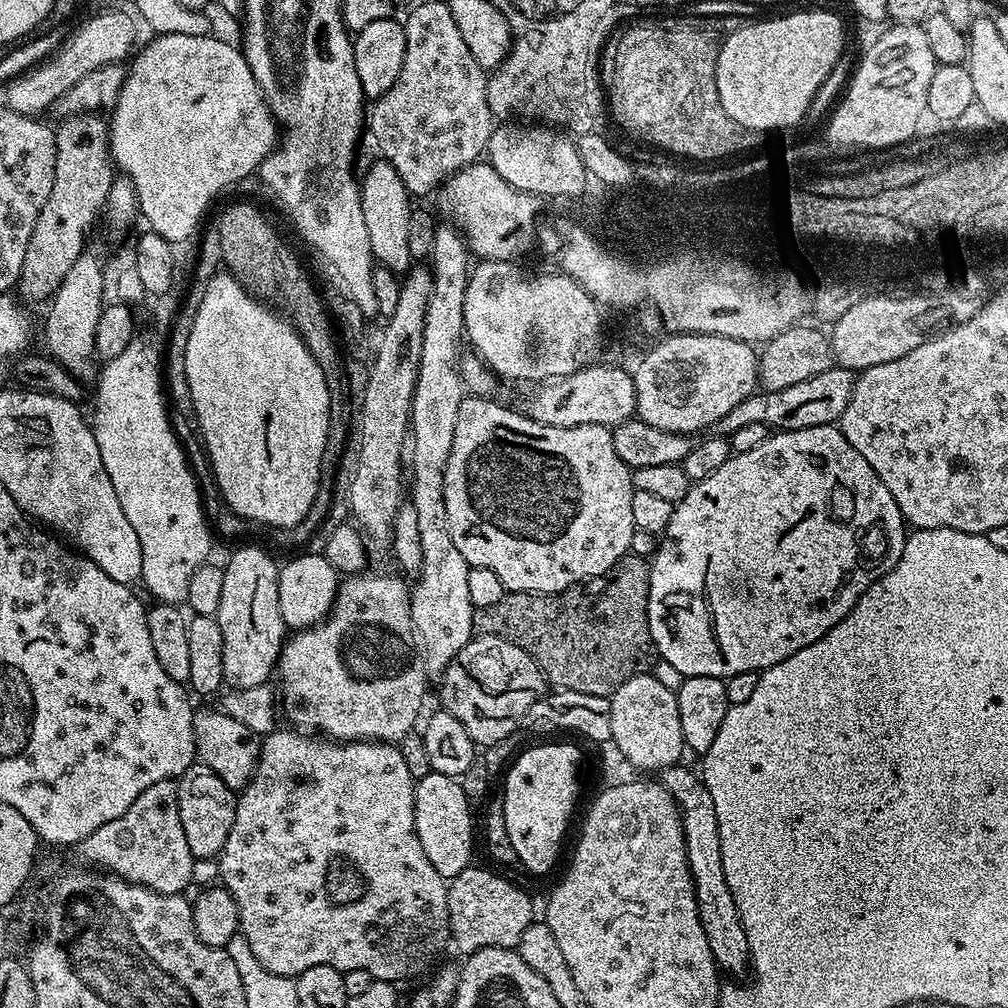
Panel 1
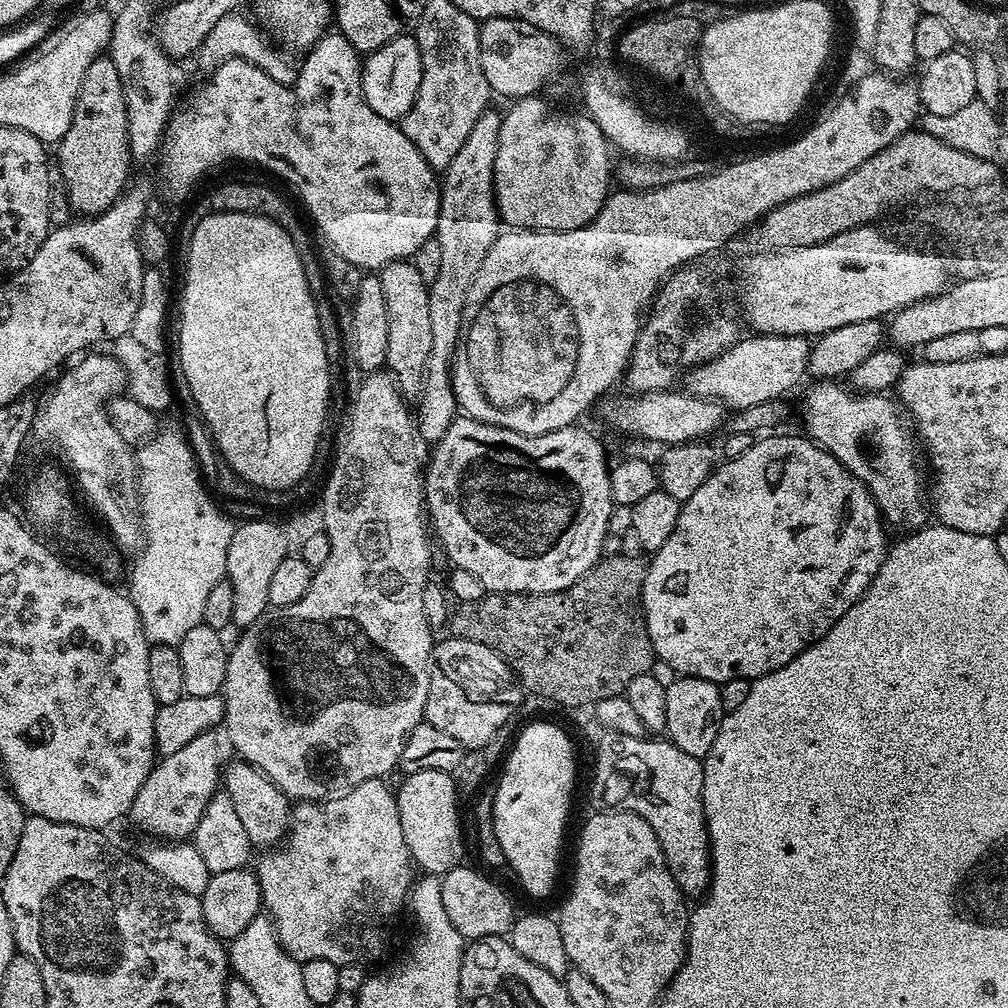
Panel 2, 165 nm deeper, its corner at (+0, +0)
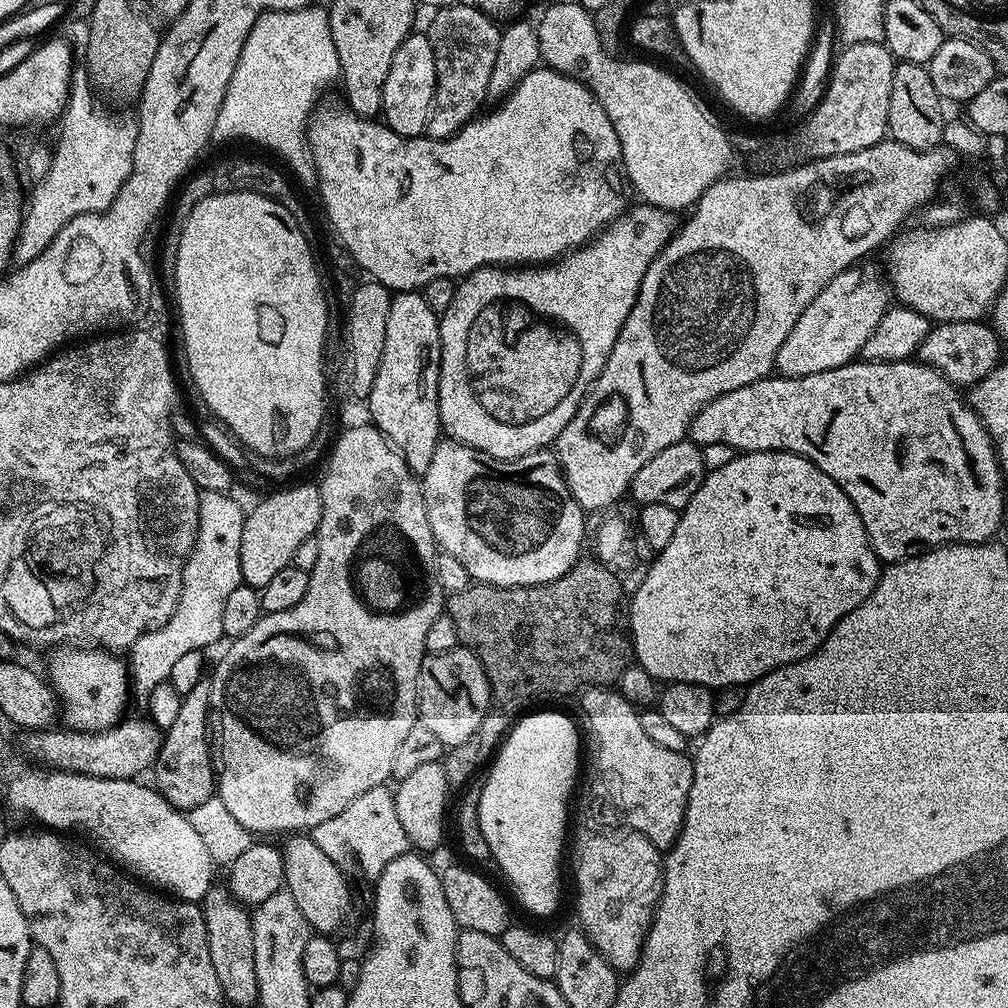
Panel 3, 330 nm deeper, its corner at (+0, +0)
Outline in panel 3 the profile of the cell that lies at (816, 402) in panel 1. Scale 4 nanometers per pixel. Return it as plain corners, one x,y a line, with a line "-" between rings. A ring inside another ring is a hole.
978,320
940,322
929,327
928,334
917,350
915,359
941,372
952,384
971,386
982,378
986,378
986,374
993,372
996,365
1001,363
1000,347
1002,347
1000,337
996,335
995,328
987,323

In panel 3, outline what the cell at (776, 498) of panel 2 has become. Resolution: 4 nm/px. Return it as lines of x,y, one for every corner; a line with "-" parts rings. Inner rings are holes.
746,452
726,462
722,470
705,475
702,486
698,486
698,494
694,494
694,498
690,498
688,505
681,511
674,538
670,538
670,543
662,551
655,553
655,559
647,565
646,570
648,573
644,581
637,586
636,593
630,596
632,646
639,667
645,668
657,682
690,682
700,684
703,688
719,690
735,684
750,685
767,672
811,656
814,649
820,647
832,633
832,627
872,593
880,580
882,564
876,559
876,552
868,541
856,507
825,472
818,470
818,466
810,463
805,456
793,452

